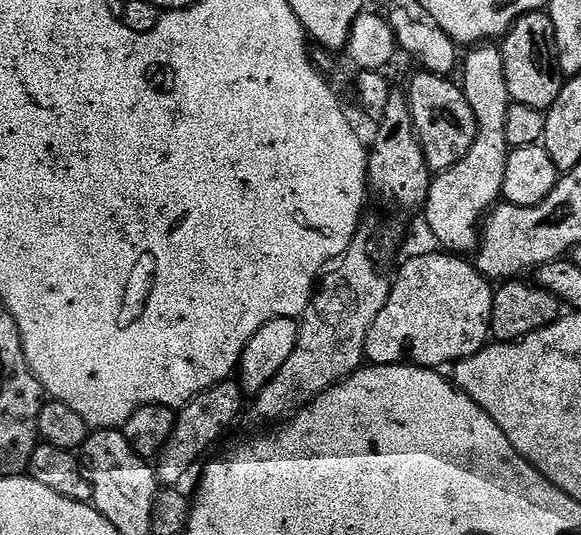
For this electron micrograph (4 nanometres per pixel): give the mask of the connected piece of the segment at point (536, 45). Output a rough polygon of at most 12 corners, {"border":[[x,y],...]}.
{"border":[[531,12],[503,37],[509,101],[547,113],[565,81],[554,22]]}

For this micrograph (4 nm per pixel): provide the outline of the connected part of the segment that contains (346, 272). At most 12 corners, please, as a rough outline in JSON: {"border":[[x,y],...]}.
{"border":[[351,245],[255,393],[287,421],[365,363],[390,291]]}

